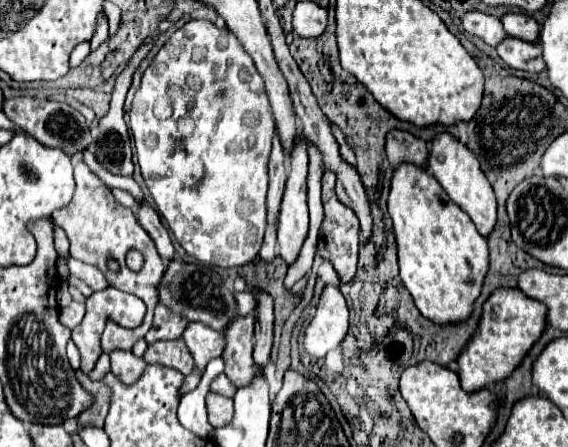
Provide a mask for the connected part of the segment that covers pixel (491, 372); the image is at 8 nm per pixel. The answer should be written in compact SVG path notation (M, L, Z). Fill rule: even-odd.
M497 289L483 305L483 315L477 333L469 341L467 349L459 357L459 379L467 393L475 393L489 383L507 379L541 339L547 327L547 307L527 295L521 289ZM481 343L499 343L497 347L483 347Z

